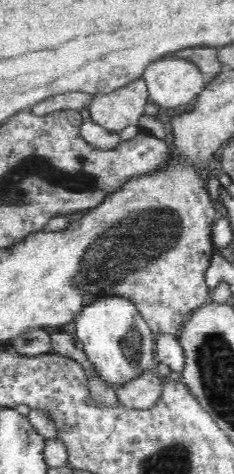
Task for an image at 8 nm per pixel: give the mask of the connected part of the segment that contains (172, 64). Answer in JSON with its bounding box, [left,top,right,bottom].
[142,56,207,108]

